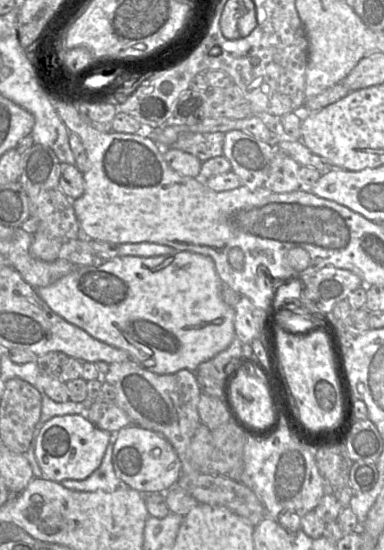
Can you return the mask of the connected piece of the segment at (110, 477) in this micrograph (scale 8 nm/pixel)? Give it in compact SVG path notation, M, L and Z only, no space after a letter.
M117 432L110 435L110 442L105 451L100 466L84 480L64 480L58 482L61 486L79 492L114 492L125 485L115 474L112 465L112 449L116 440Z

